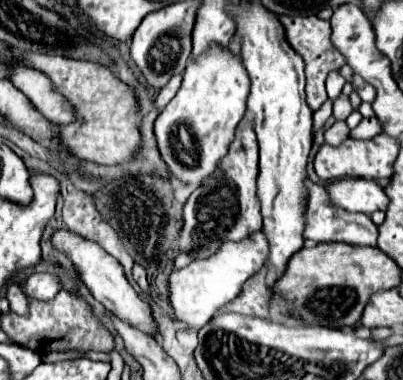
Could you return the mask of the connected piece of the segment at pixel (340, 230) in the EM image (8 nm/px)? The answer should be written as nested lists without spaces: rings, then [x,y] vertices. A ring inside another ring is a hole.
[[[308,182],[308,226],[304,230],[304,238],[312,242],[346,242],[346,244],[362,244],[376,246],[378,228],[366,214],[344,214],[344,210],[336,210],[336,206],[328,204],[328,192],[320,184]]]

